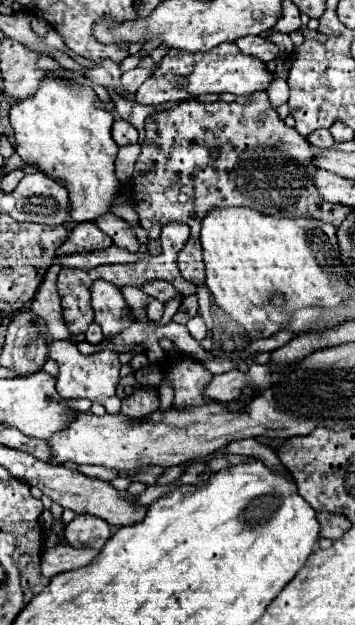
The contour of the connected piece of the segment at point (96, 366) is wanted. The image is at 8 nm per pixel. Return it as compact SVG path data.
M51 341L49 345L49 355L59 363L59 375L57 375L57 391L61 397L71 399L71 397L85 397L89 401L101 403L107 413L119 413L119 399L117 399L117 383L119 383L119 353L111 349L103 349L93 355L83 355L79 353L77 345L71 341Z

